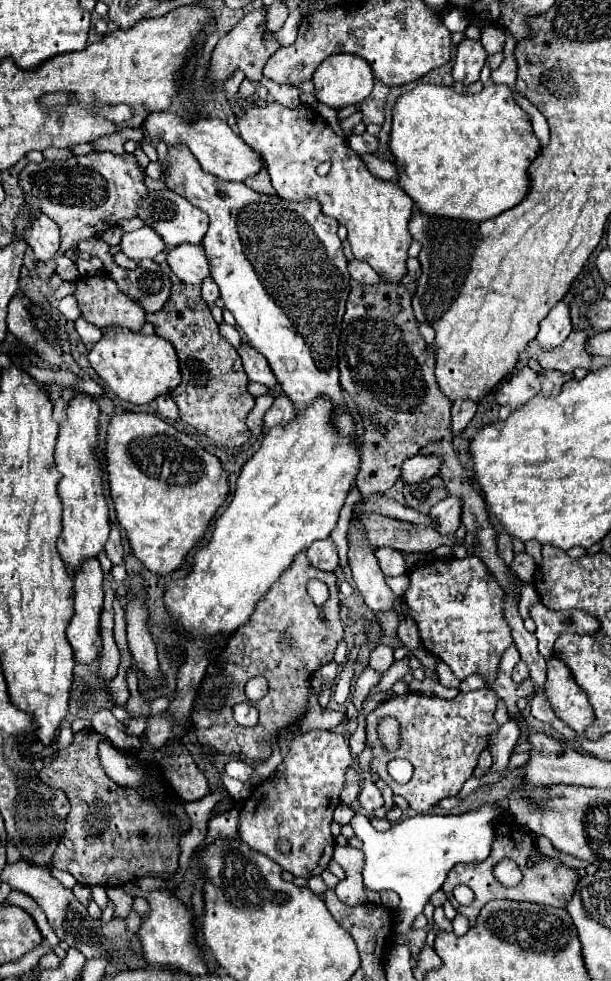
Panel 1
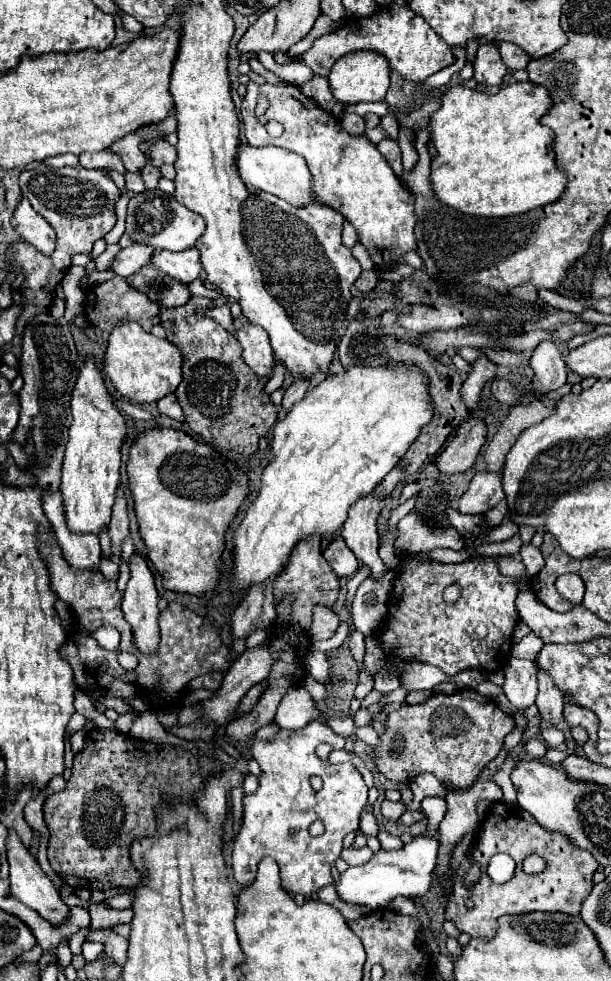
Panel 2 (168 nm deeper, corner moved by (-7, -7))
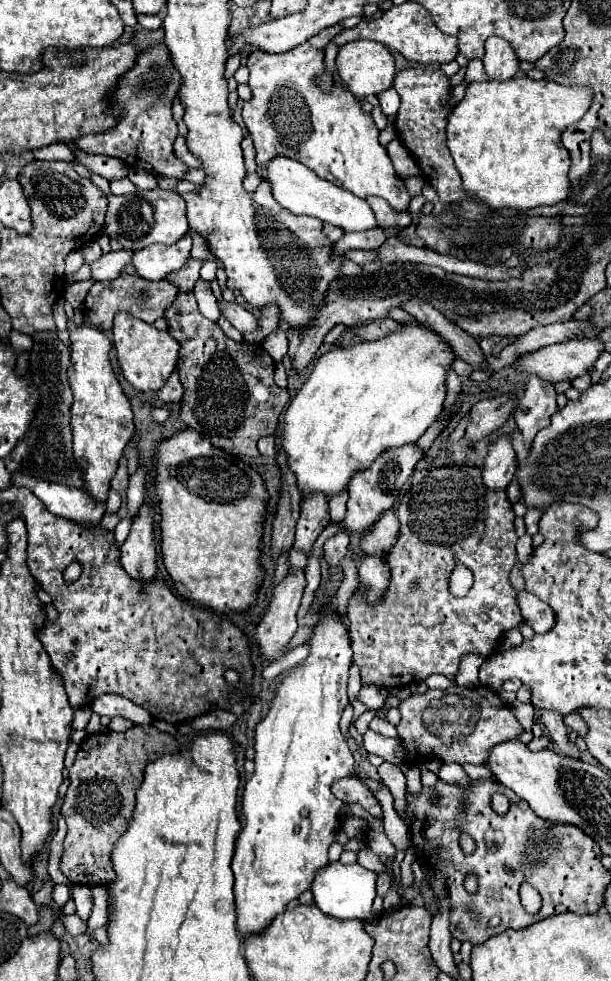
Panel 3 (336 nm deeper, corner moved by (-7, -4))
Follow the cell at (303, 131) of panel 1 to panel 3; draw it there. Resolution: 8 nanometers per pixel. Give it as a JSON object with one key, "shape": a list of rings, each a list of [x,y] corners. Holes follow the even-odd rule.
{"shape":[[[304,43],[292,51],[274,53],[274,55],[264,53],[264,51],[254,51],[248,57],[248,69],[250,69],[248,85],[252,89],[252,99],[244,103],[242,119],[254,141],[256,163],[260,167],[266,165],[266,151],[290,151],[290,157],[308,165],[318,177],[354,193],[356,197],[366,199],[370,195],[378,195],[378,197],[386,199],[394,211],[400,211],[400,213],[408,211],[410,195],[404,187],[404,181],[394,173],[394,165],[392,165],[386,149],[378,141],[380,131],[374,125],[372,117],[362,111],[362,103],[352,93],[348,93],[346,89],[342,89],[338,85],[330,93],[322,93],[312,83],[312,77],[316,77],[324,71],[324,51],[322,49],[314,49],[308,43]],[[272,75],[282,75],[282,81],[278,79],[272,85]]]}

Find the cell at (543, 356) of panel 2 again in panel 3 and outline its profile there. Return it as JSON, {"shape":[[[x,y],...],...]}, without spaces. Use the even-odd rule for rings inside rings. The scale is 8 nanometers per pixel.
{"shape":[[[530,375],[530,381],[526,383],[524,397],[520,399],[518,409],[514,411],[514,419],[518,429],[524,435],[526,447],[530,447],[534,435],[550,425],[552,413],[556,413],[556,391],[550,381],[544,381],[540,377]]]}

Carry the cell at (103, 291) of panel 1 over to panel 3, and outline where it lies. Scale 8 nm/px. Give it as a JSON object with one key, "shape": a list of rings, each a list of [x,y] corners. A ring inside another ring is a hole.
{"shape":[[[122,273],[118,279],[114,281],[98,281],[90,287],[86,301],[84,301],[84,313],[88,317],[88,321],[98,327],[100,331],[110,331],[112,329],[112,319],[118,311],[128,311],[130,315],[146,321],[146,323],[154,323],[156,319],[160,319],[164,315],[164,309],[168,305],[172,305],[172,301],[176,299],[178,289],[168,283],[168,281],[146,281],[138,275],[128,275]]]}

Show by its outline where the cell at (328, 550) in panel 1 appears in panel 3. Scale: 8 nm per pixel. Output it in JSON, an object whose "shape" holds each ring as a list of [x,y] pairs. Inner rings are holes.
{"shape":[[[336,533],[334,537],[330,537],[326,543],[324,543],[324,555],[328,559],[328,563],[332,567],[340,567],[342,559],[346,557],[348,553],[348,545],[350,545],[350,539],[348,539],[348,533]]]}

